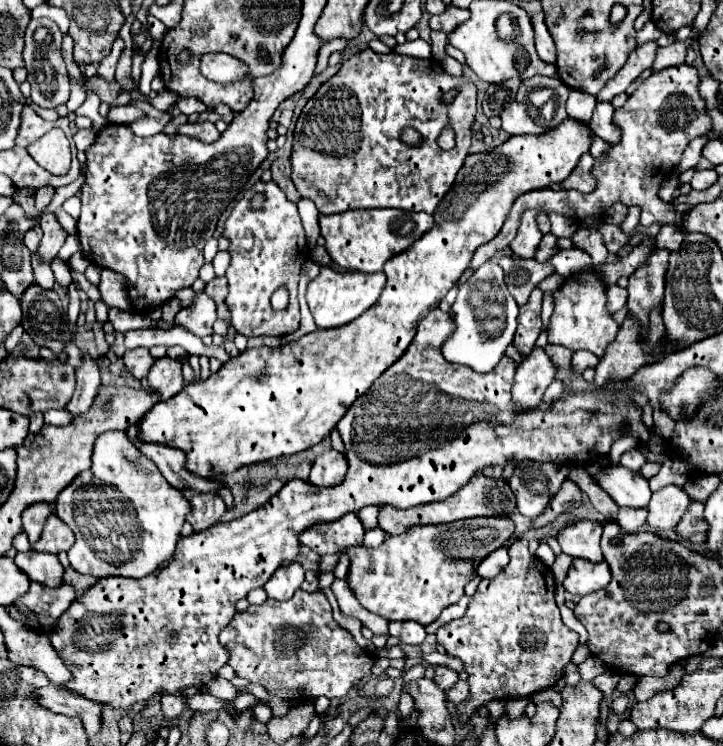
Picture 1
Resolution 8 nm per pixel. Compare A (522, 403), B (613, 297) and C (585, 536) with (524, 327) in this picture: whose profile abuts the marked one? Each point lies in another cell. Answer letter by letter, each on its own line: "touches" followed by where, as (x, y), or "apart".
A: touches (530, 352)
B: apart
C: apart

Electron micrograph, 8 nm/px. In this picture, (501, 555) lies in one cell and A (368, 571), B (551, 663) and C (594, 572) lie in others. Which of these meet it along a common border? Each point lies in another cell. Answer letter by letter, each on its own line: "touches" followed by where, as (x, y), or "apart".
A: touches (486, 556)
B: touches (499, 571)
C: apart

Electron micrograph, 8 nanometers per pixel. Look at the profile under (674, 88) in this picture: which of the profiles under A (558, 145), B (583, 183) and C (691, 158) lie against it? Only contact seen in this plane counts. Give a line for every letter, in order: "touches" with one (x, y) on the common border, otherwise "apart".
A: touches (506, 218)
B: touches (581, 191)
C: touches (684, 150)

